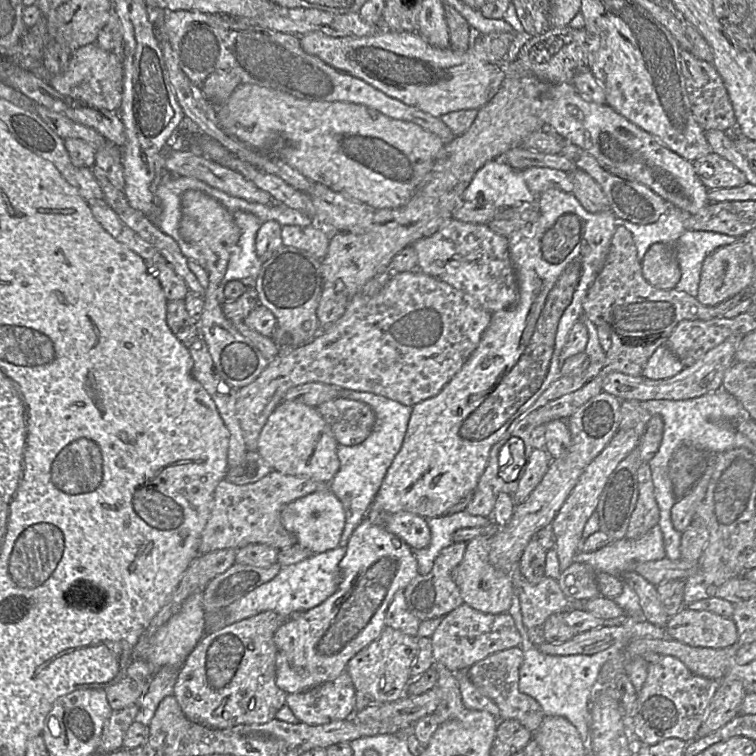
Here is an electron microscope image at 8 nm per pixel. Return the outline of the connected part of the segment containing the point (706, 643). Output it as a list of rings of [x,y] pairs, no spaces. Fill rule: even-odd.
[[[682,608],[666,624],[668,636],[692,647],[721,649],[738,640],[738,630],[732,618],[713,612]]]

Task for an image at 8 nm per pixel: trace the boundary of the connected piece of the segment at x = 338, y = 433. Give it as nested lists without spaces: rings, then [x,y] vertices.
[[[342,397],[316,407],[336,441],[345,446],[363,442],[372,432],[375,413],[366,403]]]

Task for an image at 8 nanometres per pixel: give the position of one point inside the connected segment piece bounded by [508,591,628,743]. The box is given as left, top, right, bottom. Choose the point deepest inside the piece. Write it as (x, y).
(564, 686)

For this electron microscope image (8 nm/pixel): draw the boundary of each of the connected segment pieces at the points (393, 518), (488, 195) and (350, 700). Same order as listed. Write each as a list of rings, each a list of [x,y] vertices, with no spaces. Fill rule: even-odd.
[[[369,512],[368,518],[374,524],[402,539],[410,548],[425,548],[431,539],[426,519],[414,513]]]
[[[492,159],[475,173],[462,198],[506,208],[532,202],[537,196],[528,188],[522,170],[516,170],[500,159]]]
[[[343,672],[335,679],[309,690],[286,696],[285,703],[300,723],[323,725],[352,717],[355,713],[355,688]]]

